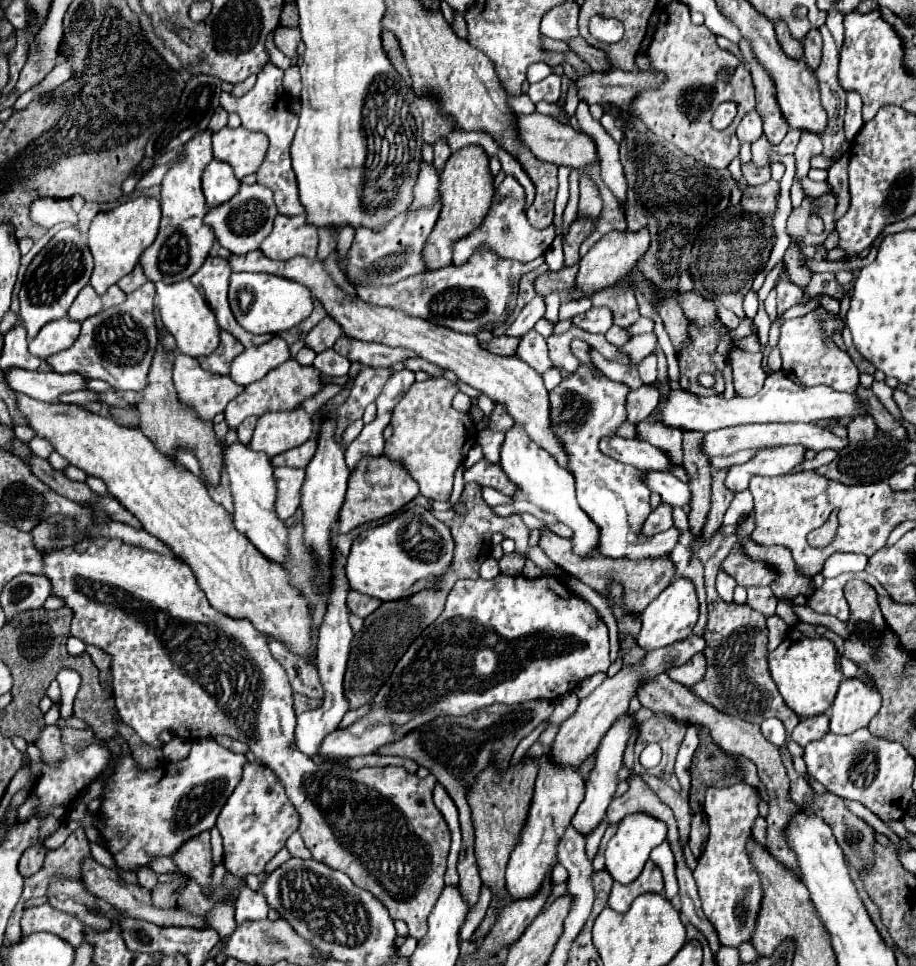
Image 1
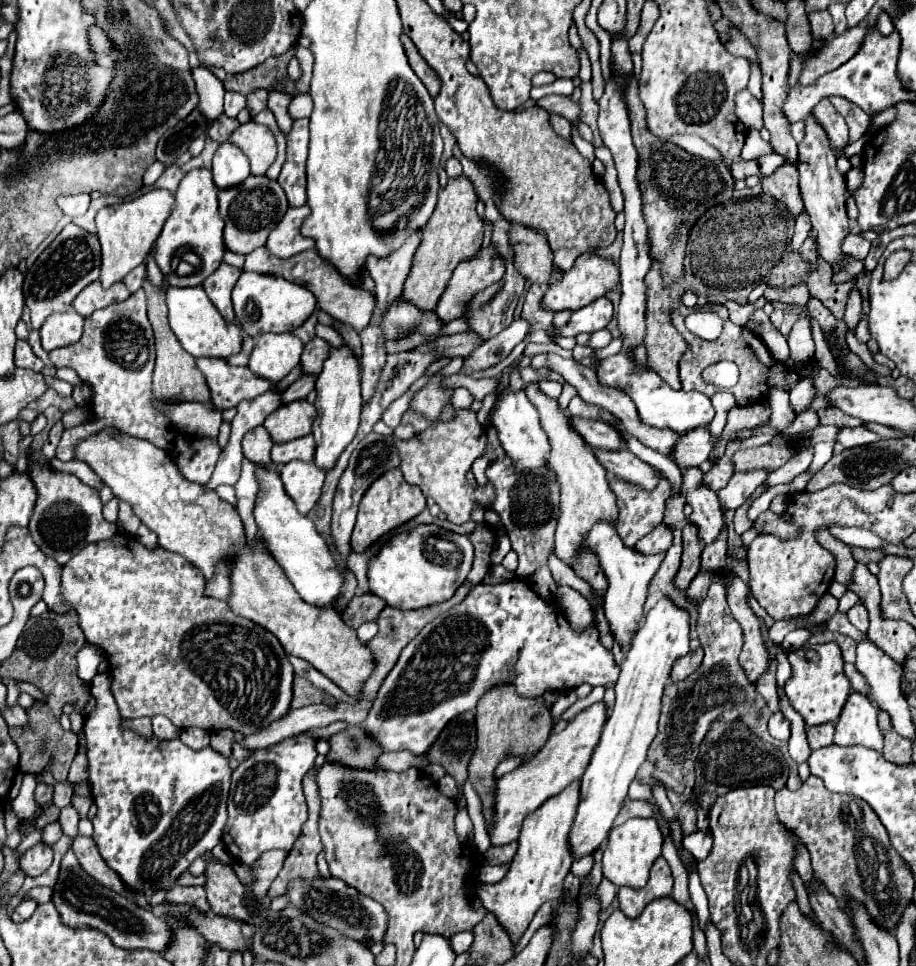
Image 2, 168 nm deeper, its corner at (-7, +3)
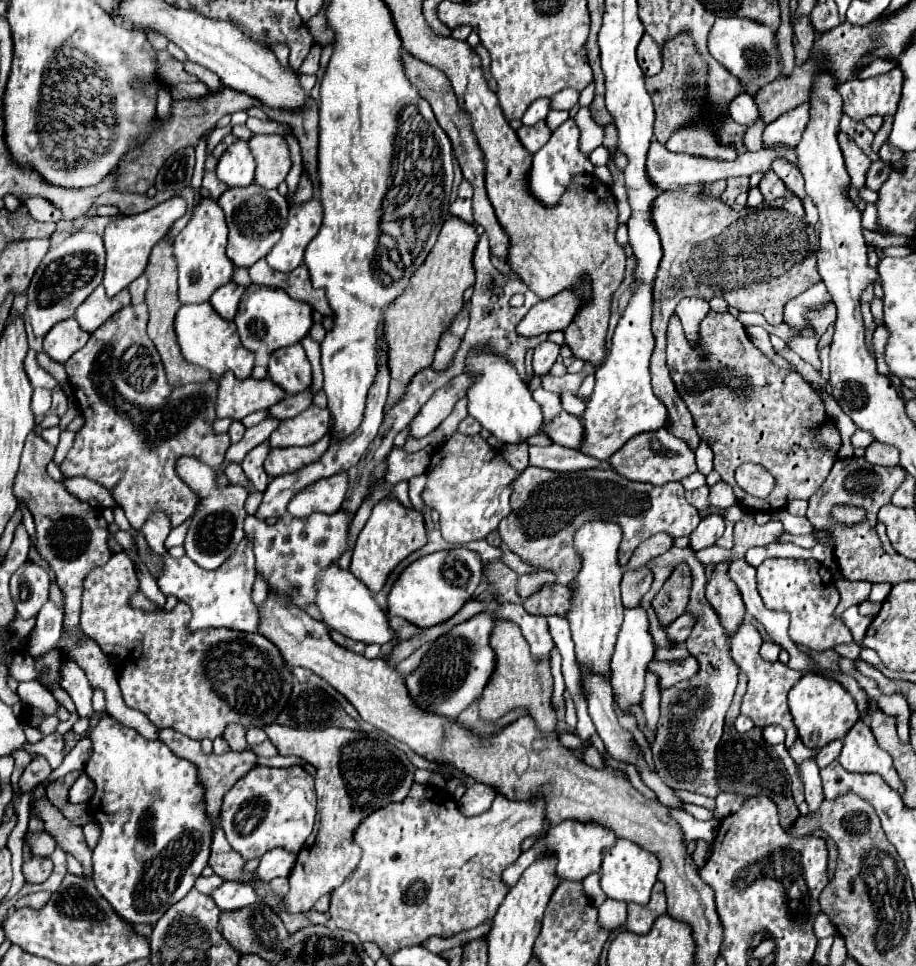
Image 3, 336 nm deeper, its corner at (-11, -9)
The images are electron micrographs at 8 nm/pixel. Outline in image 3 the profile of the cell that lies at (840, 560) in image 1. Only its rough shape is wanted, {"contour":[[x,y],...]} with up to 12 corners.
{"contour":[[888,583],[873,584],[867,600],[883,602],[889,595]]}

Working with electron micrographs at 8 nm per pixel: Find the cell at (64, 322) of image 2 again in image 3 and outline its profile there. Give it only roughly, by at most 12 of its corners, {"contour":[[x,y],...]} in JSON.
{"contour":[[74,317],[44,337],[50,359],[66,363],[88,341]]}

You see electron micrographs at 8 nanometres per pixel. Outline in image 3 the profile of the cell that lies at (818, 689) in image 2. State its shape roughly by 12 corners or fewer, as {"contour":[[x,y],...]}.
{"contour":[[816,673],[790,689],[800,739],[822,749],[860,719],[854,697]]}

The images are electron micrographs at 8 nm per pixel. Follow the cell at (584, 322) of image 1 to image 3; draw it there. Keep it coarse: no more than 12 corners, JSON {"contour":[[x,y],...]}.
{"contour":[[550,341],[534,349],[534,375],[546,375],[560,355]]}

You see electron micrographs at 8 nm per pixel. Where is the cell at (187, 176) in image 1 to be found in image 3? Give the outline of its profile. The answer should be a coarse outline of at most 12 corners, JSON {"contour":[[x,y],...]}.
{"contour":[[200,199],[176,235],[178,297],[204,303],[234,273],[226,221]]}

